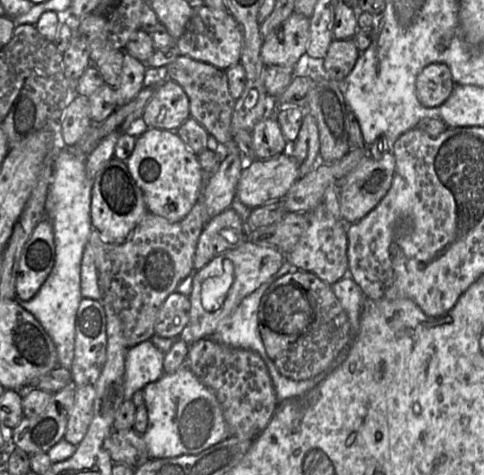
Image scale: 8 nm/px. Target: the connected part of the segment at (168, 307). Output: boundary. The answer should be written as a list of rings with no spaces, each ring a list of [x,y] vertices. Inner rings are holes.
[[[177,291],[170,294],[159,309],[155,325],[155,335],[163,338],[179,338],[189,322],[189,296]]]

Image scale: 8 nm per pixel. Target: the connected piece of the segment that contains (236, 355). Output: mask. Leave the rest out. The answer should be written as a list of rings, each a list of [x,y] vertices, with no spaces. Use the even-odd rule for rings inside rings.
[[[208,338],[190,344],[185,364],[219,402],[230,436],[254,440],[265,429],[277,408],[278,400],[267,367],[258,353],[232,348]]]

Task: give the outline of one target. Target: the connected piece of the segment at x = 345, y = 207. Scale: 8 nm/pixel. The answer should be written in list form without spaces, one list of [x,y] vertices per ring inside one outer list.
[[[392,152],[380,159],[366,157],[340,181],[341,219],[353,224],[373,210],[389,191],[395,174]]]

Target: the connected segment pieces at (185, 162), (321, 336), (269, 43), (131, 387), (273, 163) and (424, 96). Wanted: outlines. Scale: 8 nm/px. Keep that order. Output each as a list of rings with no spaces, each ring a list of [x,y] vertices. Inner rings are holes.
[[[139,123],[137,127],[132,127],[126,132],[137,137],[135,148],[125,163],[134,181],[143,192],[147,211],[163,217],[169,222],[182,220],[202,197],[206,173],[202,169],[197,155],[187,148],[176,131],[143,127]]]
[[[293,269],[263,294],[258,327],[267,356],[278,372],[303,381],[325,371],[350,340],[350,322],[331,285],[312,272]]]
[[[292,13],[263,40],[260,56],[265,64],[294,67],[306,53],[310,18]]]
[[[150,340],[128,348],[125,360],[124,398],[131,400],[137,390],[158,380],[164,374],[165,353]]]
[[[289,151],[269,159],[246,161],[236,197],[254,209],[282,200],[299,178],[298,165]]]
[[[444,63],[427,65],[416,77],[415,89],[424,107],[433,108],[443,104],[453,91],[455,83]]]

